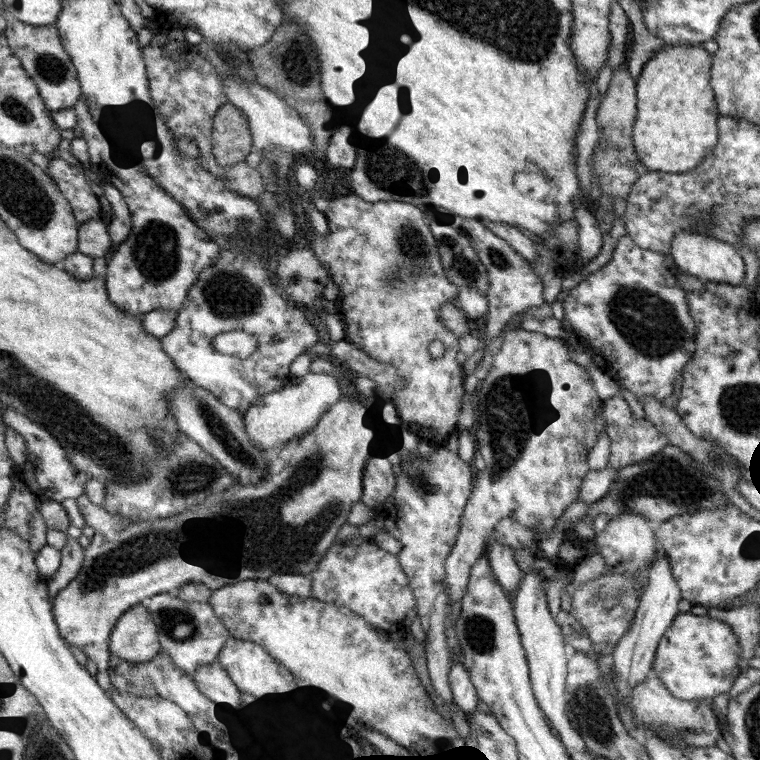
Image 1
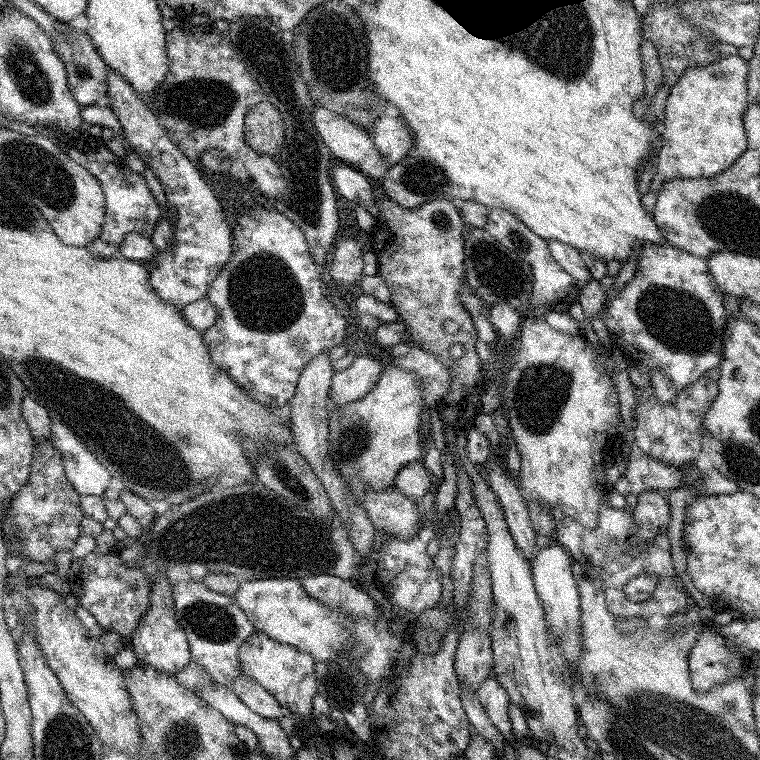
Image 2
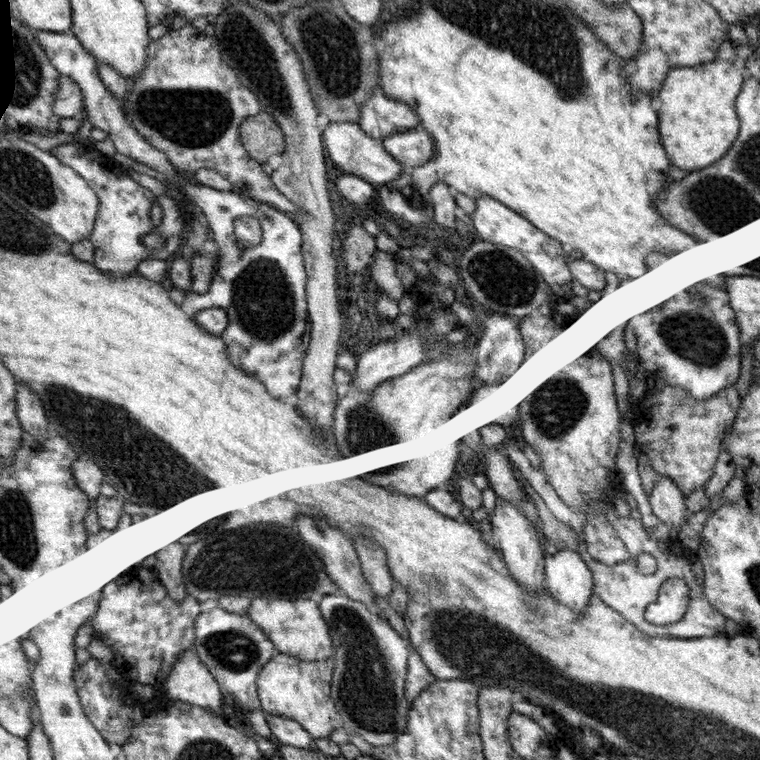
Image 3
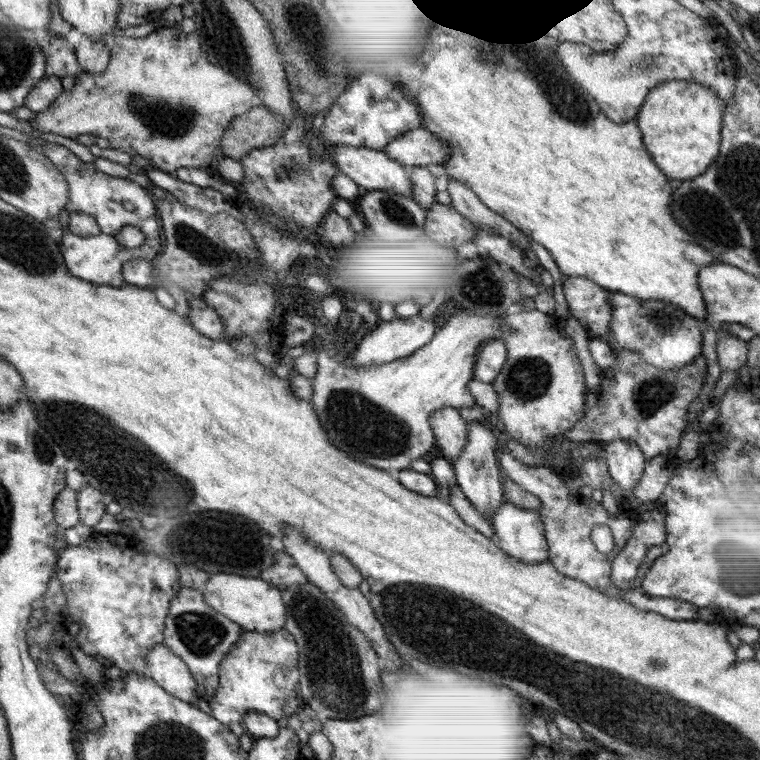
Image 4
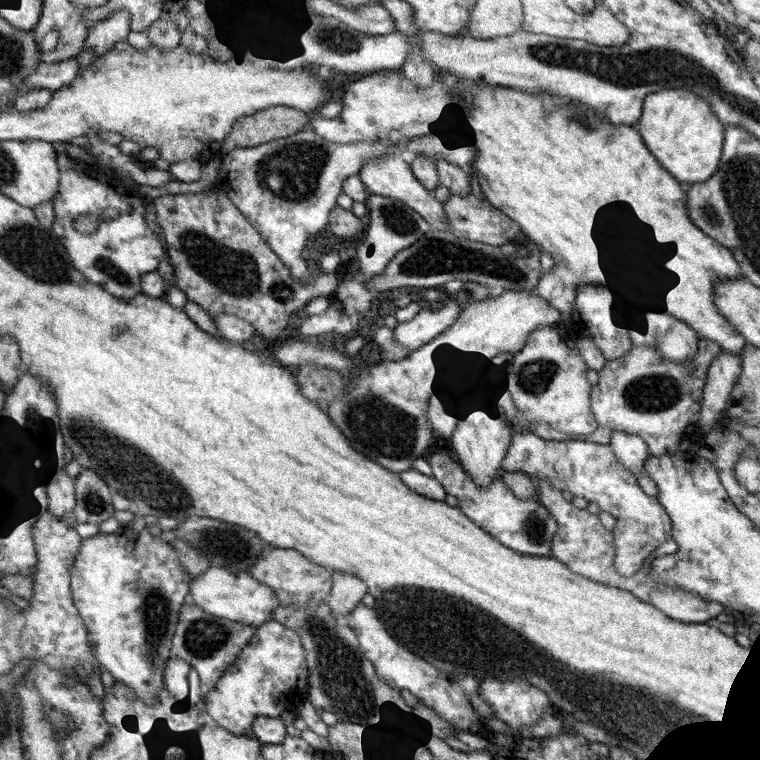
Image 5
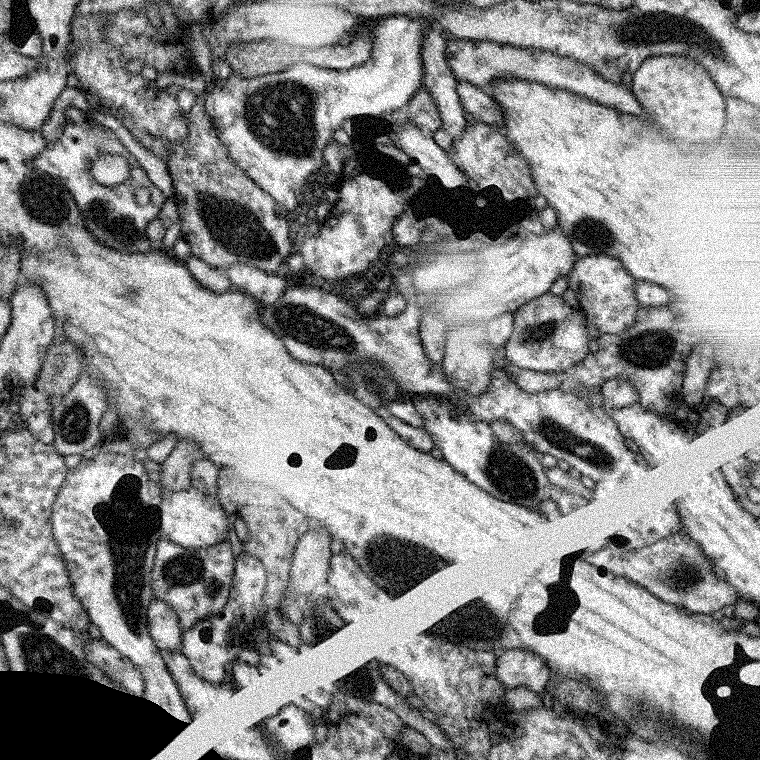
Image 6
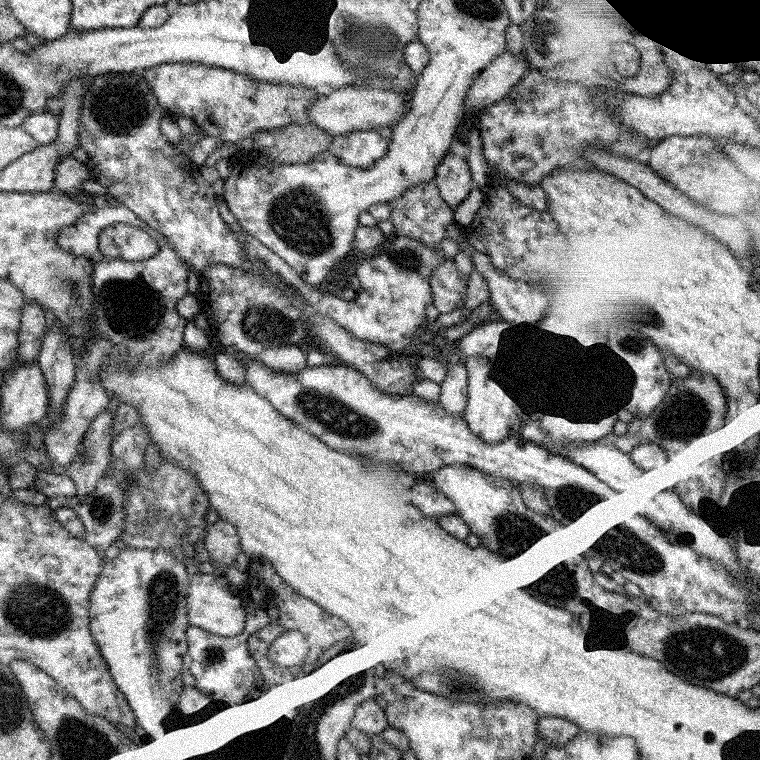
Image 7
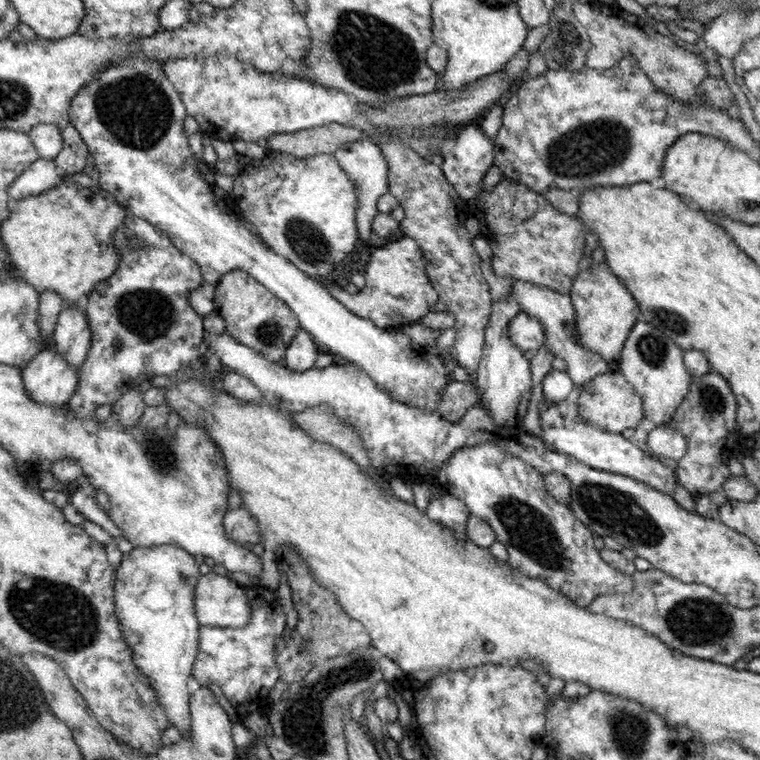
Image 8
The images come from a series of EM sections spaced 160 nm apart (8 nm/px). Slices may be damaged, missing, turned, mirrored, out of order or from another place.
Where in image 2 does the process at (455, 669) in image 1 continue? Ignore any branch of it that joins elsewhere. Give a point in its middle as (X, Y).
(494, 696)

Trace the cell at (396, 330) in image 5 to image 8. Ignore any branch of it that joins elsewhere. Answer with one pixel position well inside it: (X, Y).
(527, 333)

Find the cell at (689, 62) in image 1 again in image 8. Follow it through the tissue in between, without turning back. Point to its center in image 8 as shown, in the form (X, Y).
(717, 178)

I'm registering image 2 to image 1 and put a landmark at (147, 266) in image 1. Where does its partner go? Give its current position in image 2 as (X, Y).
(175, 261)

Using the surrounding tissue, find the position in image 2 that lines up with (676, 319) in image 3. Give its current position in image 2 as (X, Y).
(666, 299)

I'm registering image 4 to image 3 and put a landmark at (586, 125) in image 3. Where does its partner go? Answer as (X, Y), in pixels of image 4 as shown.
(567, 131)

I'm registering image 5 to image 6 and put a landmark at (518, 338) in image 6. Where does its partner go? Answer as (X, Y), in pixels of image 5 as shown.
(527, 380)

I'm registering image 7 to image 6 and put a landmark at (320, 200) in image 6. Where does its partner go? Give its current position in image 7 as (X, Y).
(345, 285)

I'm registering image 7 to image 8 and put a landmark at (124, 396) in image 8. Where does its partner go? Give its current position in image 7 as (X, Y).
(115, 400)

